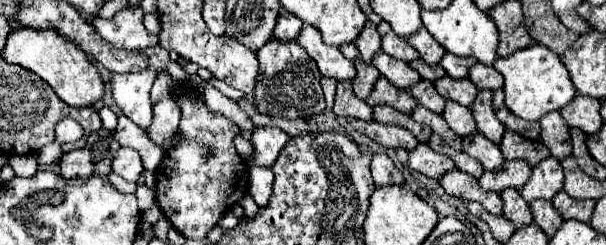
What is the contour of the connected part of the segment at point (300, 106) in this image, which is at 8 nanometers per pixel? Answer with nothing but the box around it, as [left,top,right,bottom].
[255,40,325,120]

